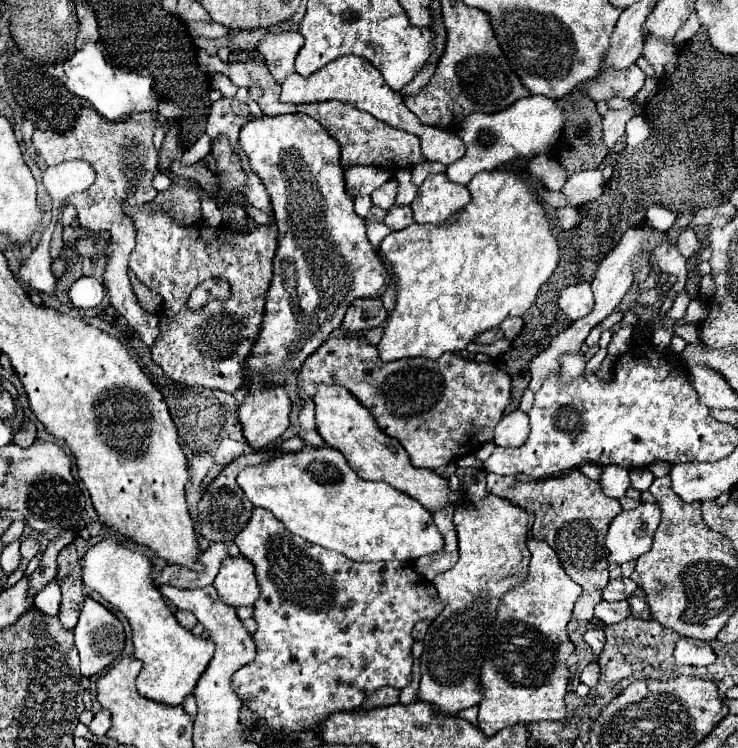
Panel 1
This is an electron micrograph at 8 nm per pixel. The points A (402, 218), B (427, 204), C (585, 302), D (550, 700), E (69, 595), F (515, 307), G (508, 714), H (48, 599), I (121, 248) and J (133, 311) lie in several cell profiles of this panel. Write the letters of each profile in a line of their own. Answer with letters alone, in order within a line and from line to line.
A
B
C
D G
E
F
H
I J

